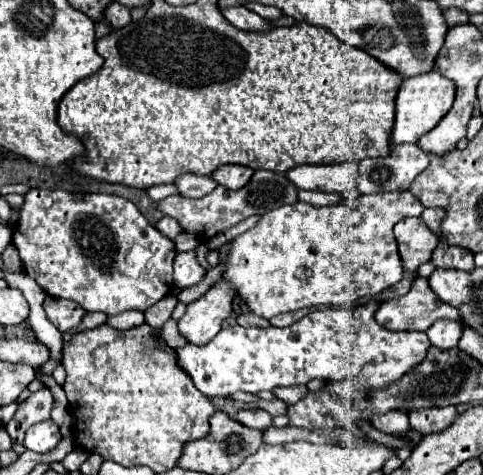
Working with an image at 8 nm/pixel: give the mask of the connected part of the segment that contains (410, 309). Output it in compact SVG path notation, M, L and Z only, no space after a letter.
M415 277L413 279L413 287L407 295L397 297L397 299L389 299L383 301L379 305L379 309L375 311L375 321L379 325L383 325L389 331L427 331L437 319L459 319L459 311L455 311L455 307L443 303L429 287L425 277Z

